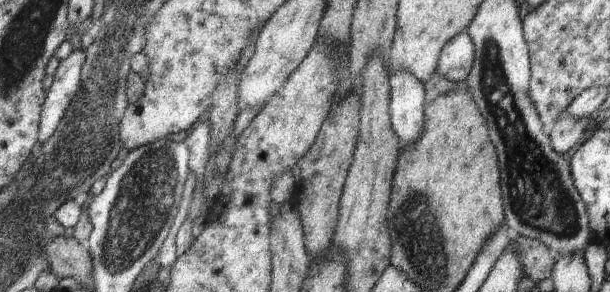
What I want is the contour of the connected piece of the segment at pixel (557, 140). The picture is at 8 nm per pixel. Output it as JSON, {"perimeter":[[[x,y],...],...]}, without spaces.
{"perimeter":[[[561,114],[548,134],[551,150],[557,154],[565,154],[573,146],[581,143],[587,130],[593,126],[592,118],[575,118],[569,114]]]}

